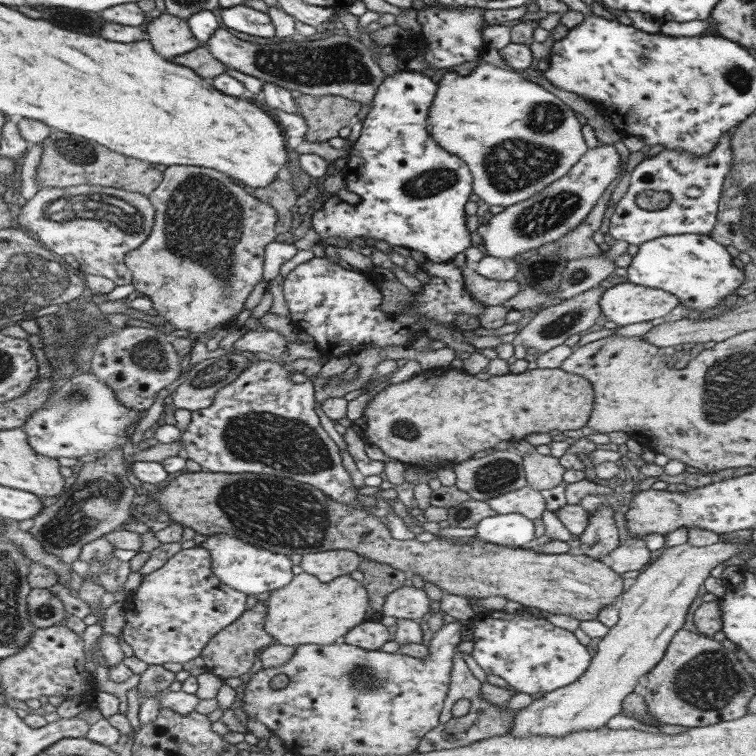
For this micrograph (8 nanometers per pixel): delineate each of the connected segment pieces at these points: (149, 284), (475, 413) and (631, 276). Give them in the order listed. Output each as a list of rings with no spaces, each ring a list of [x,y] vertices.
[[[174,165],[166,167],[163,171],[160,185],[148,198],[155,207],[154,226],[151,233],[148,234],[148,238],[137,249],[129,251],[125,258],[125,266],[132,272],[132,286],[152,301],[154,314],[163,316],[166,322],[169,322],[174,328],[178,328],[178,330],[188,330],[193,338],[203,338],[206,334],[216,331],[220,326],[230,322],[234,315],[238,316],[244,310],[244,302],[252,294],[254,286],[258,282],[262,282],[265,256],[264,248],[278,236],[274,228],[276,222],[278,222],[278,213],[276,213],[277,211],[272,206],[247,194],[247,191],[235,184],[230,177],[216,172],[216,170],[206,170],[198,168],[198,166]]]
[[[454,368],[423,371],[407,381],[390,384],[378,392],[365,410],[368,426],[363,439],[376,444],[384,454],[404,464],[436,469],[468,459],[476,452],[492,449],[498,442],[523,442],[528,434],[552,430],[578,430],[587,425],[595,392],[592,383],[584,377],[561,368],[536,368],[523,373],[508,373],[481,380],[463,370]]]
[[[675,234],[672,236],[653,238],[651,241],[643,242],[639,245],[640,250],[634,258],[632,264],[627,269],[628,282],[642,285],[650,289],[662,289],[678,297],[679,302],[684,304],[684,308],[706,314],[722,306],[726,296],[736,294],[736,290],[744,282],[744,271],[736,268],[733,258],[727,252],[727,248],[716,242],[710,235],[701,234]]]

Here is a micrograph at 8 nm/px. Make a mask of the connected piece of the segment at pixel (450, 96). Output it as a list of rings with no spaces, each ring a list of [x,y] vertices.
[[[482,60],[482,63],[478,62],[477,67],[467,75],[462,76],[456,71],[448,71],[436,85],[438,85],[438,90],[436,90],[436,96],[434,97],[434,102],[432,102],[430,114],[428,114],[429,126],[427,130],[443,150],[456,154],[456,157],[460,158],[469,167],[469,172],[473,177],[473,194],[478,195],[488,205],[502,206],[506,209],[508,206],[513,206],[523,202],[525,199],[532,198],[532,196],[545,190],[550,184],[560,181],[562,177],[566,177],[566,174],[589,150],[582,135],[582,122],[576,118],[577,112],[566,104],[564,100],[546,90],[546,88],[524,78],[520,72],[517,73],[496,67]]]

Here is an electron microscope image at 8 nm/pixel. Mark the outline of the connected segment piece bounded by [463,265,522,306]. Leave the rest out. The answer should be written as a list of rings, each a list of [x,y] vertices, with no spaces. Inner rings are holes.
[[[472,265],[464,270],[464,287],[472,293],[472,297],[486,306],[502,305],[516,296],[522,287],[518,281],[494,280],[477,274]]]

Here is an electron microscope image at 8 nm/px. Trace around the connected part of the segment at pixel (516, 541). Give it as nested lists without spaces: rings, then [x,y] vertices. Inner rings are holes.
[[[520,513],[496,514],[476,524],[476,536],[493,545],[527,547],[536,537],[536,526]]]

